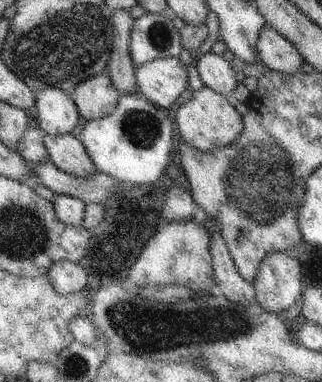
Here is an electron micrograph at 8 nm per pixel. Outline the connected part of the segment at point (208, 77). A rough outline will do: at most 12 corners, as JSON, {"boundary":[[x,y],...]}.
{"boundary":[[205,53],[195,69],[204,86],[225,98],[240,84],[222,55]]}

